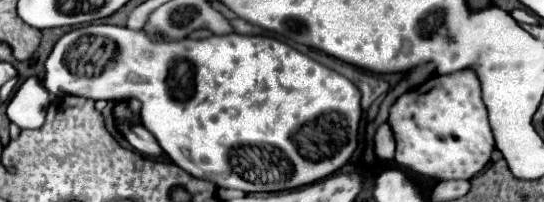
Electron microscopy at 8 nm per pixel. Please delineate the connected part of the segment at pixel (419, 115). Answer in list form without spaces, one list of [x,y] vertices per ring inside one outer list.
[[[471,68],[453,74],[431,76],[421,86],[405,92],[391,106],[387,122],[397,142],[397,150],[395,150],[397,166],[433,180],[471,180],[487,166],[487,162],[491,160],[491,152],[495,150],[493,132],[487,120],[487,108],[481,100],[481,84],[475,70]]]

